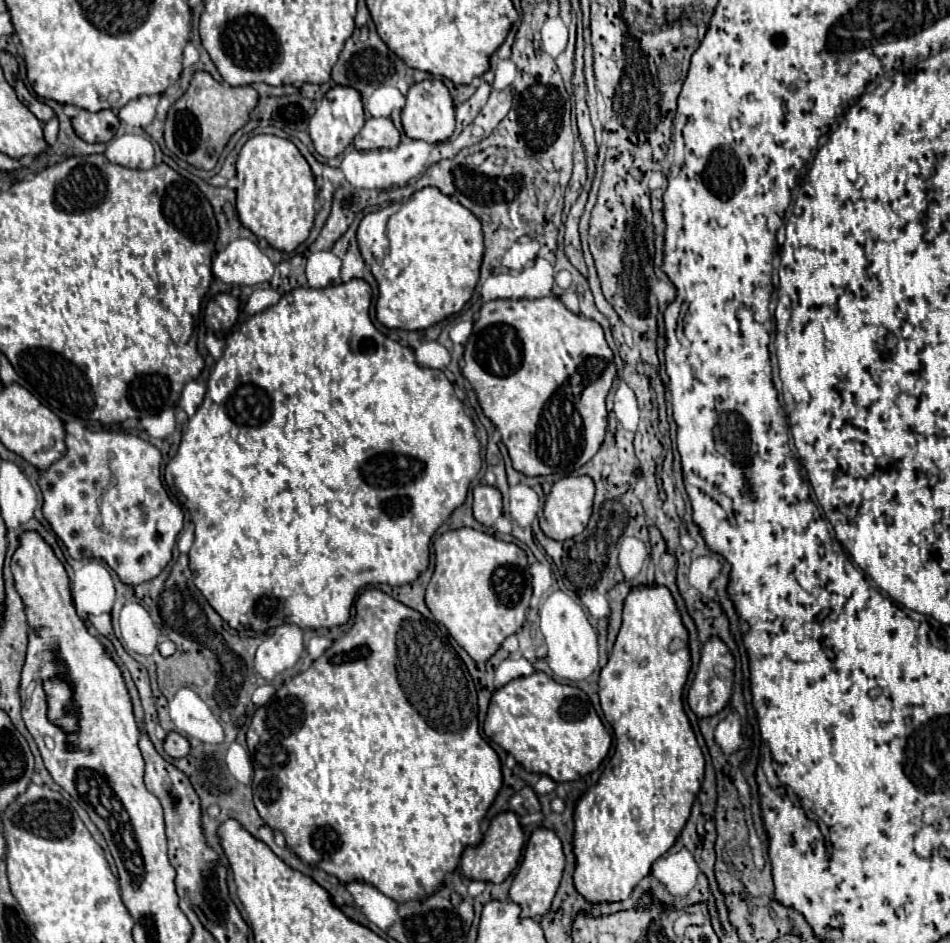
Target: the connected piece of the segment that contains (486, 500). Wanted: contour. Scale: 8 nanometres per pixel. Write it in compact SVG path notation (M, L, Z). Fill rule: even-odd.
M479 484L473 490L473 514L483 526L493 526L503 514L501 492L495 486Z

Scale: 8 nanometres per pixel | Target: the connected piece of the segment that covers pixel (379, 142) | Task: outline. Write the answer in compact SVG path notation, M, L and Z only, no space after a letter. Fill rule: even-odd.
M369 118L361 132L355 136L353 146L357 150L375 150L375 148L397 148L401 136L393 126L391 118Z

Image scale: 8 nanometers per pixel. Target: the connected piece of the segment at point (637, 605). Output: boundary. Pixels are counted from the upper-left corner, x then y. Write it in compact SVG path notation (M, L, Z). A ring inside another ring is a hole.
M653 584L653 586L635 586L631 588L631 592L627 594L625 598L625 604L623 604L623 624L621 624L621 630L617 634L617 640L615 640L615 646L613 646L613 652L609 656L609 662L607 666L601 670L601 676L599 676L599 698L601 698L601 708L603 708L603 714L607 718L607 722L613 726L613 732L615 732L615 752L609 760L609 764L605 766L601 778L597 780L597 784L579 800L577 808L575 808L575 836L573 836L573 844L575 844L575 856L577 856L577 868L575 868L575 874L573 874L573 880L575 880L575 888L577 892L591 900L591 902L619 902L619 900L625 900L631 896L633 888L639 884L641 878L645 878L649 872L651 872L651 864L663 856L677 840L677 836L681 834L687 818L689 818L689 812L691 812L691 804L701 788L701 782L703 782L703 768L705 768L705 760L703 760L703 754L701 754L701 748L695 740L695 734L693 734L693 728L689 724L689 718L683 710L683 688L685 688L685 682L687 682L687 674L689 674L689 668L691 668L691 652L689 652L689 634L687 634L687 628L683 626L681 622L681 614L675 606L675 600L669 592L667 586L659 586L659 584Z

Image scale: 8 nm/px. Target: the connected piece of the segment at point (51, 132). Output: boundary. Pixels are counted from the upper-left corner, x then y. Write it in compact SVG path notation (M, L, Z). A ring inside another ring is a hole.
M53 116L49 122L45 122L43 130L45 130L45 140L51 146L57 140L57 132L59 132L59 120L57 120L57 116Z

